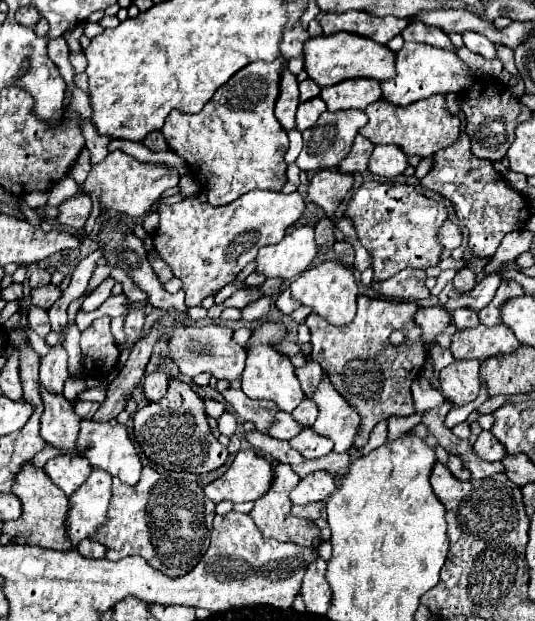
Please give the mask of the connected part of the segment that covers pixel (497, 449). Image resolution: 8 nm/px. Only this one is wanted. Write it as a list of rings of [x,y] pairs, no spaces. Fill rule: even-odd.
[[[482,432],[474,444],[474,452],[478,454],[478,458],[488,460],[488,462],[498,462],[504,458],[506,450],[504,446],[492,436],[492,432]]]

